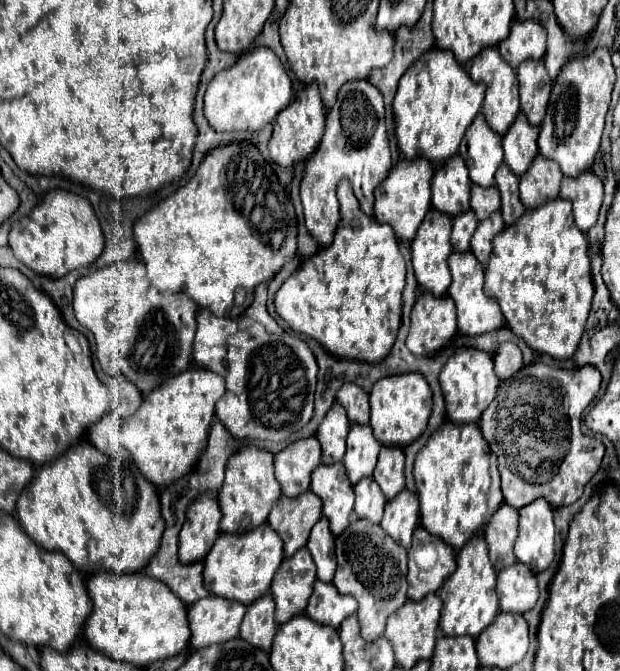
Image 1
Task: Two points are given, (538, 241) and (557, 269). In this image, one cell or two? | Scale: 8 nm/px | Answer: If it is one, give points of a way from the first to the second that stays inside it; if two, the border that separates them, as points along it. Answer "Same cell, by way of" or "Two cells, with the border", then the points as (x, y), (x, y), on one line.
Same cell, by way of (556, 238)

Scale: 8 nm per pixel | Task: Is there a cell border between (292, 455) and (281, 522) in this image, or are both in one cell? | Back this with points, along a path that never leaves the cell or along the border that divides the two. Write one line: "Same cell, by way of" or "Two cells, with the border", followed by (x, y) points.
Two cells, with the border (281, 495), (286, 495), (290, 498), (295, 498), (300, 496), (300, 494), (305, 494), (310, 491)

